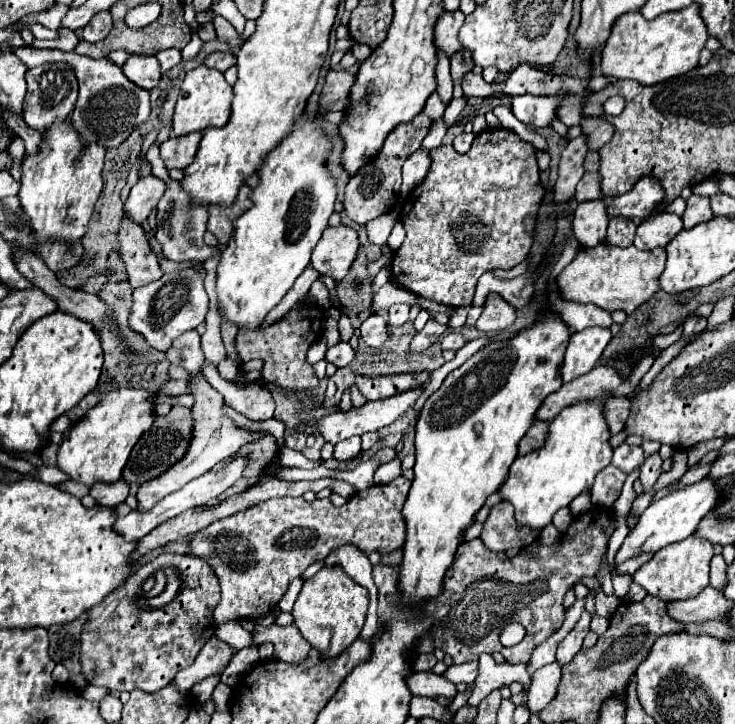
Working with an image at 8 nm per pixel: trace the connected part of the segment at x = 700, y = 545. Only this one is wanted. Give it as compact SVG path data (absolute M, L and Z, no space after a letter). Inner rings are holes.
M695 535L677 541L675 545L667 545L659 549L647 565L635 571L633 581L641 585L649 595L663 597L665 601L689 599L699 595L709 585L709 561L713 557L713 545L707 539L699 539Z

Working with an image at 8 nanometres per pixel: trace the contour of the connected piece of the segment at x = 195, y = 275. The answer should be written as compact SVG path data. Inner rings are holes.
M187 267L187 269L177 269L173 273L163 273L159 281L135 289L131 317L129 317L131 329L141 333L151 347L167 351L175 337L195 329L205 319L209 311L209 295L203 287L205 275L207 271L203 267L201 269Z

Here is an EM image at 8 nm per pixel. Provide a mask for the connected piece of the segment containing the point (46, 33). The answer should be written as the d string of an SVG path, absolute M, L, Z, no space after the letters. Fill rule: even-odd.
M23 25L23 27L27 27L35 39L55 39L57 37L57 31L51 31L43 25Z

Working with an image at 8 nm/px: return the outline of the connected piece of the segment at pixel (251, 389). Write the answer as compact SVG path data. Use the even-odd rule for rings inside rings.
M209 363L203 365L203 375L223 395L225 403L231 405L235 411L243 413L253 421L265 421L273 417L275 401L273 401L273 395L265 389L265 385L259 385L259 383L237 385L237 383L225 381L217 373L217 369Z

